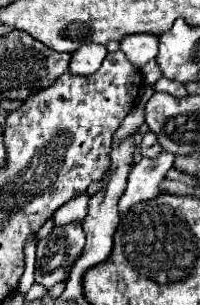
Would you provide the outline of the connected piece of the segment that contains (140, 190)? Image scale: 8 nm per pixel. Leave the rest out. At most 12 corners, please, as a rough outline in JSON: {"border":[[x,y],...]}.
{"border":[[175,156],[141,158],[129,172],[119,198],[125,216],[137,202],[159,194]]}

